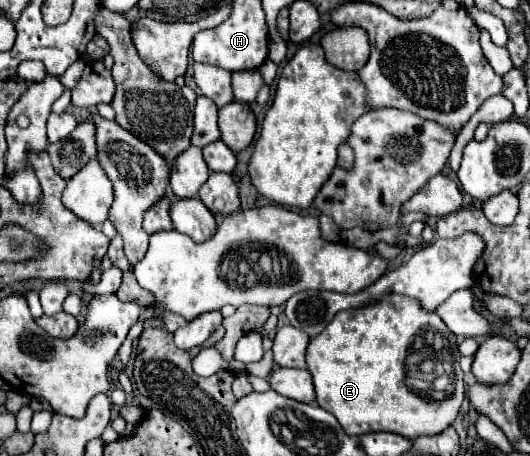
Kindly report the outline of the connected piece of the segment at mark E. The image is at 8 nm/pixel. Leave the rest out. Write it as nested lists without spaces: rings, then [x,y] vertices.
[[[383,296],[379,304],[369,304],[355,312],[339,312],[335,320],[307,346],[307,368],[313,376],[317,404],[331,412],[349,436],[367,432],[395,432],[403,438],[415,440],[419,436],[433,436],[453,424],[463,396],[463,372],[459,368],[457,338],[435,316],[405,300],[405,296]]]

